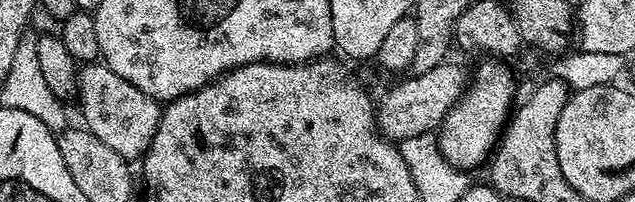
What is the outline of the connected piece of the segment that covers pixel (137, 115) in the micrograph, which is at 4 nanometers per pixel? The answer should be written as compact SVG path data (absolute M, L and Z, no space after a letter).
M101 61L87 63L79 70L76 103L82 106L81 122L86 130L100 137L104 145L116 149L127 161L146 154L162 116L159 100L148 97L148 93L140 93L140 89L124 81L124 77L116 77Z

